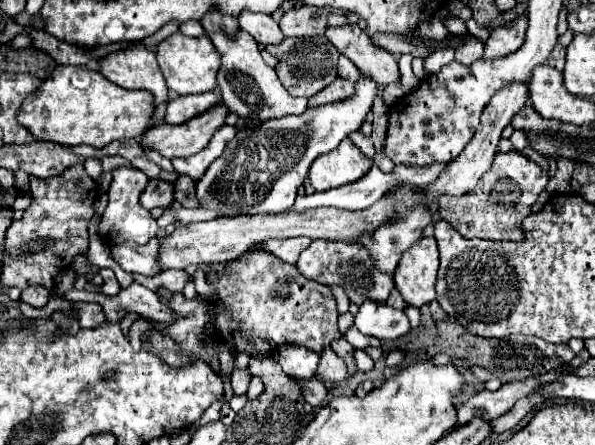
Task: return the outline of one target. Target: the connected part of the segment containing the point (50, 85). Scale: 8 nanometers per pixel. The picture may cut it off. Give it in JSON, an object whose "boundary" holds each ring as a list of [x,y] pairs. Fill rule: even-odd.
{"boundary":[[[58,65],[35,96],[31,96],[27,110],[23,110],[21,104],[17,120],[29,128],[37,140],[103,148],[113,140],[143,136],[149,130],[153,112],[153,94],[147,90],[121,90],[117,84],[85,66]]]}

